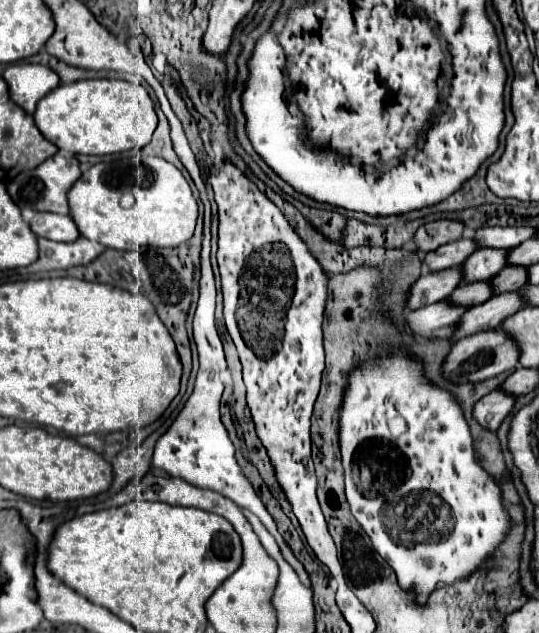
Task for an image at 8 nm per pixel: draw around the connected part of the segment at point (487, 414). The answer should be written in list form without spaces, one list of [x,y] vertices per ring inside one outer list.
[[[492,391],[488,395],[484,395],[482,399],[476,401],[474,405],[474,411],[472,411],[472,417],[488,431],[496,431],[500,421],[512,411],[512,405],[514,405],[514,399],[512,395],[508,393],[502,393],[502,391]]]

